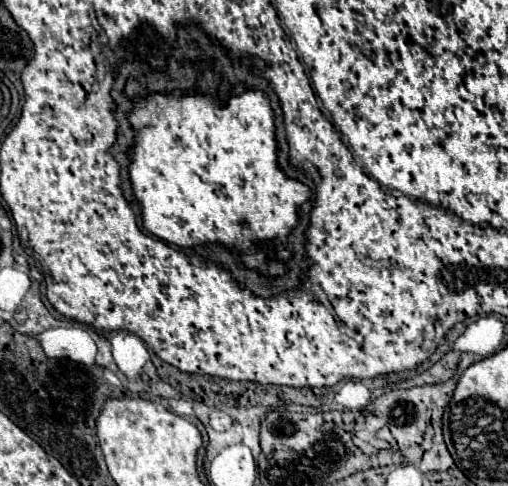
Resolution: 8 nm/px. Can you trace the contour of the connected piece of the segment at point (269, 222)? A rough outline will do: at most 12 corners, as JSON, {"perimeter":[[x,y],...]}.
{"perimeter":[[236,87],[136,97],[144,227],[224,243],[266,275],[312,197],[274,111]]}

